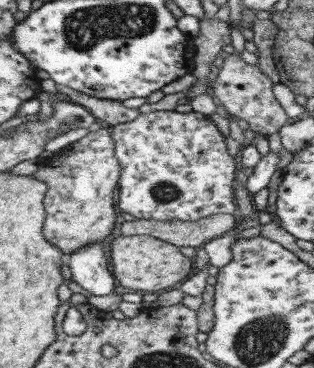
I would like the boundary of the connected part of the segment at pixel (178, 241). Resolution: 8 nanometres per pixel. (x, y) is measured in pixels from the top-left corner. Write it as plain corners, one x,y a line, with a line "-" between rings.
217,213
196,221
154,221
135,219
124,221
118,227
120,236
149,235
176,247
198,248
203,243
233,231
232,214

